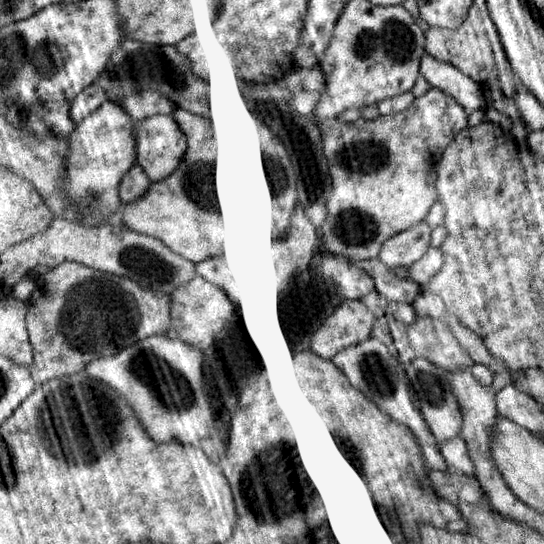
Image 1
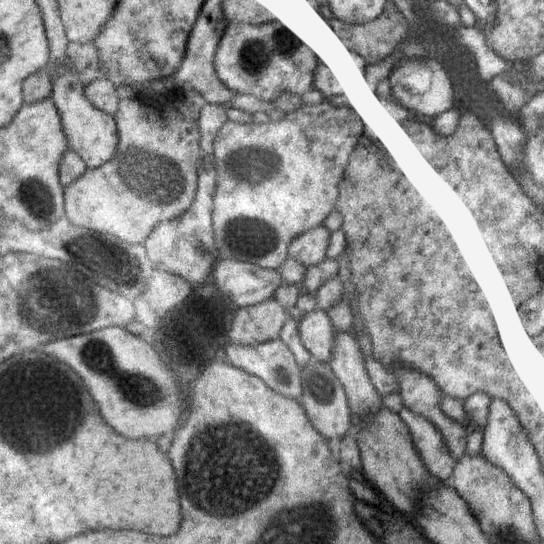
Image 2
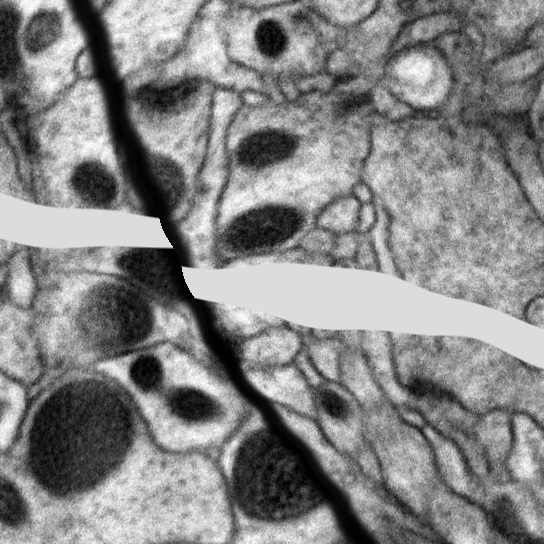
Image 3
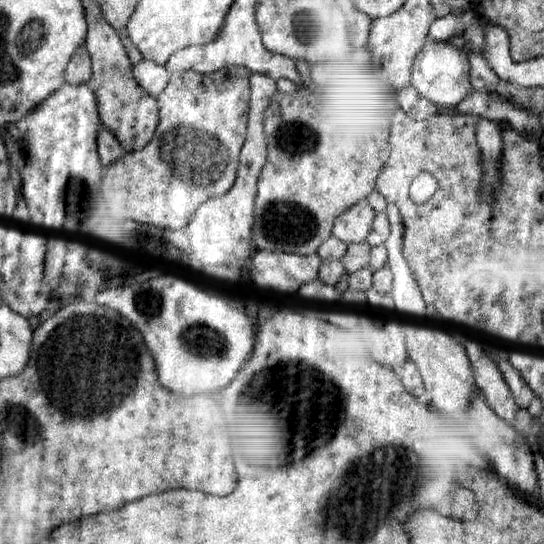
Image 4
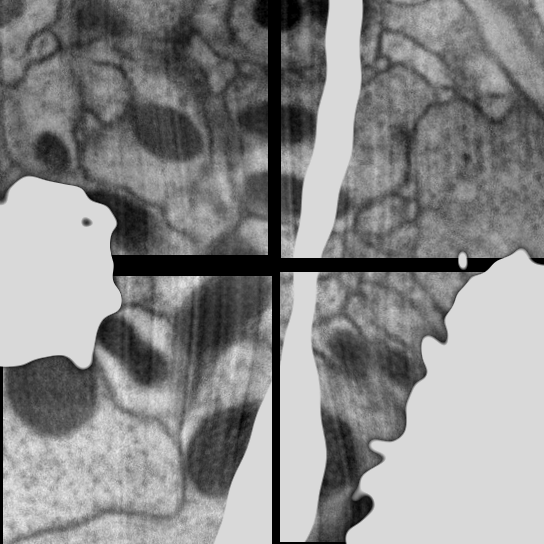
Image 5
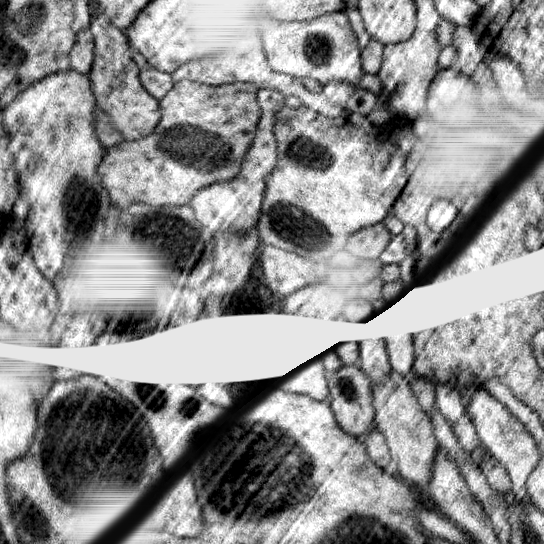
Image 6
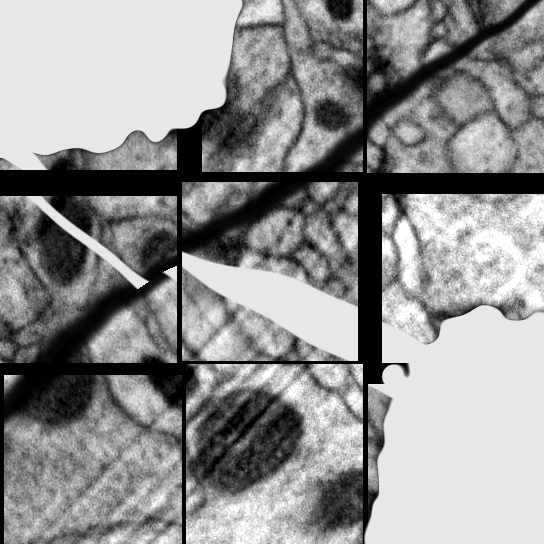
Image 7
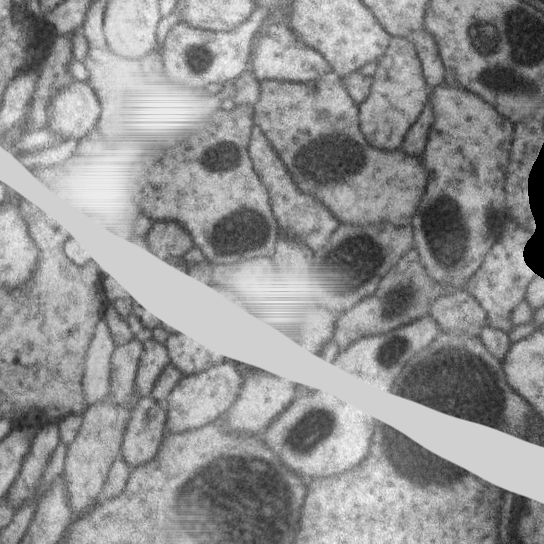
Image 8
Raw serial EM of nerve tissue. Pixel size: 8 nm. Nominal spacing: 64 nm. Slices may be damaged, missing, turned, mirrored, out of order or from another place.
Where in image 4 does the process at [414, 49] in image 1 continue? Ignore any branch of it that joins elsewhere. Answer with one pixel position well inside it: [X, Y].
[313, 28]

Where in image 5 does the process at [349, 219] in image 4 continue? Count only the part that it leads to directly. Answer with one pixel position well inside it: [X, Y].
[380, 220]

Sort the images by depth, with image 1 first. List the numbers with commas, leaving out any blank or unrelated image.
1, 5, 2, 3, 4, 6, 8, 7

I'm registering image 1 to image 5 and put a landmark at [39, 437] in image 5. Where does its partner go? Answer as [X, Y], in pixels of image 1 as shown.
[61, 473]

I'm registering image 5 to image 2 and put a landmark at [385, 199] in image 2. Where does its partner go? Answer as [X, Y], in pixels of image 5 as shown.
[457, 168]

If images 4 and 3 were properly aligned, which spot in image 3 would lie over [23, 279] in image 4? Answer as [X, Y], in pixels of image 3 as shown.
[21, 346]

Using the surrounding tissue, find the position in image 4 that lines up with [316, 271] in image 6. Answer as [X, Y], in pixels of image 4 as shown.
[305, 267]

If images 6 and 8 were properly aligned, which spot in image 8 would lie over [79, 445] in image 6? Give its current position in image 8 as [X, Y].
[466, 392]

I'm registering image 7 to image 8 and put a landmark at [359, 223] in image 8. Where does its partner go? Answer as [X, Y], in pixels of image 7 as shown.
[157, 219]

